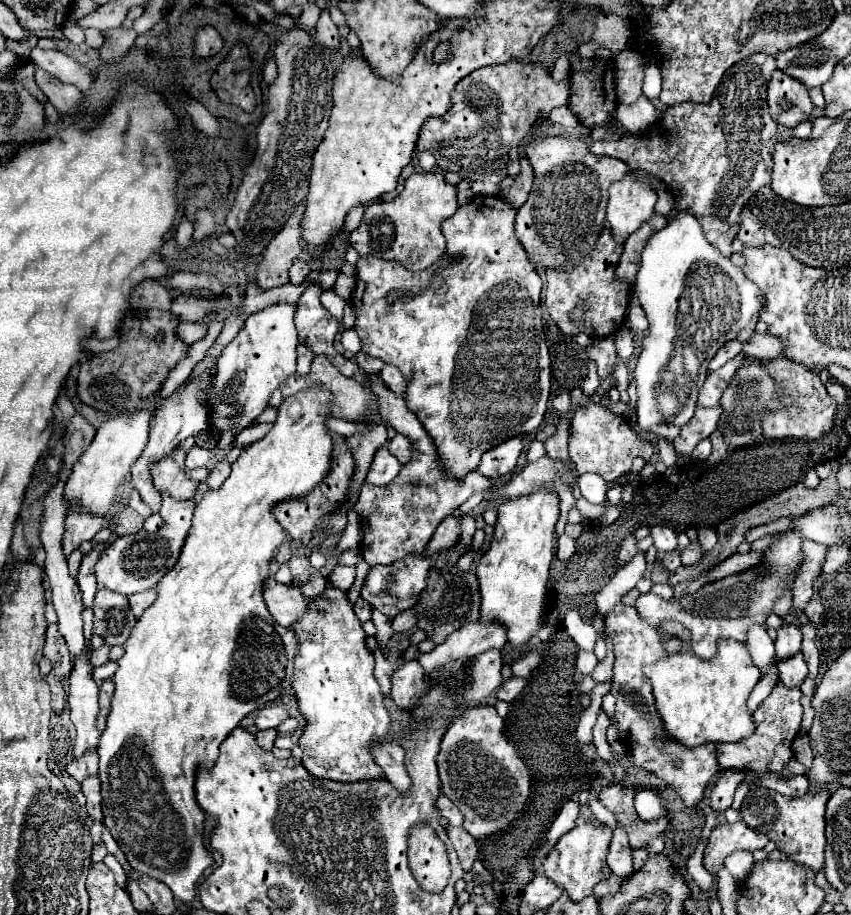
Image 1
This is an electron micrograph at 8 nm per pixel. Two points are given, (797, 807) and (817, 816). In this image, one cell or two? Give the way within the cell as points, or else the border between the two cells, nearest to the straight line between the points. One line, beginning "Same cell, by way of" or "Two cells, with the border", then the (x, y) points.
Same cell, by way of (807, 813)

